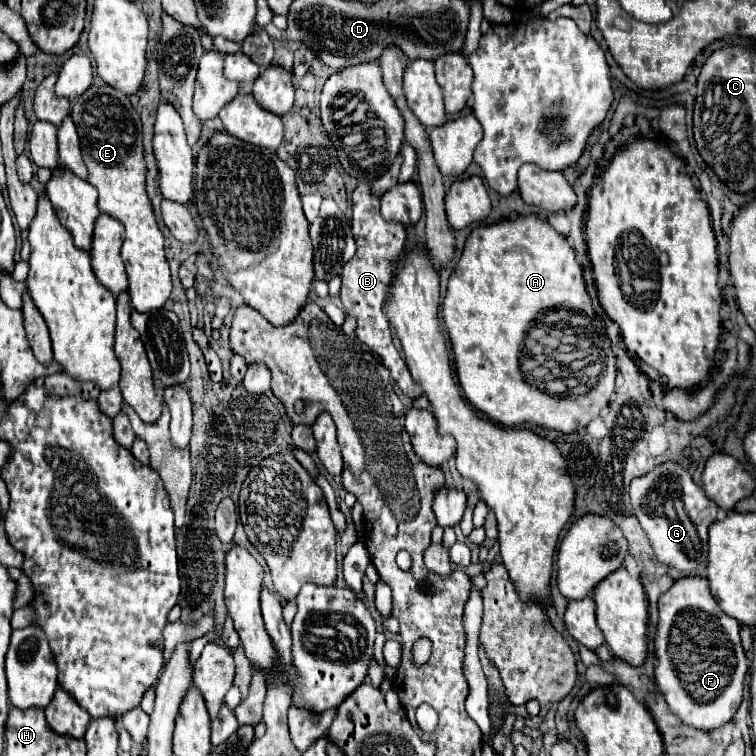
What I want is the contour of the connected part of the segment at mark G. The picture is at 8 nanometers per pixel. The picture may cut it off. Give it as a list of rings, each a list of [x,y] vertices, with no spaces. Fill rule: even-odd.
[[[665,462],[647,476],[635,478],[629,488],[631,506],[645,528],[659,562],[693,574],[707,564],[707,532],[717,520],[719,506],[709,500],[705,490],[693,482],[681,464]]]

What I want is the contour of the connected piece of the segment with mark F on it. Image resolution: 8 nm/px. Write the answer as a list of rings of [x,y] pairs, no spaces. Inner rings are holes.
[[[703,576],[681,578],[659,598],[659,624],[655,634],[655,654],[659,664],[655,668],[655,680],[671,712],[675,712],[675,716],[679,716],[689,726],[713,730],[727,724],[735,716],[741,704],[743,680],[749,668],[741,648],[739,630],[739,622],[727,616],[711,596],[709,582]]]

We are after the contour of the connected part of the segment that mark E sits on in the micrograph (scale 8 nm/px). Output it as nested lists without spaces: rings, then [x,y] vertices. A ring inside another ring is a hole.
[[[91,86],[71,108],[73,122],[81,138],[83,162],[87,166],[87,182],[99,192],[99,210],[123,222],[127,228],[121,258],[129,276],[129,294],[137,312],[161,308],[171,294],[171,274],[163,252],[163,234],[157,226],[153,204],[145,190],[147,164],[143,158],[141,118],[125,94],[111,86]]]

